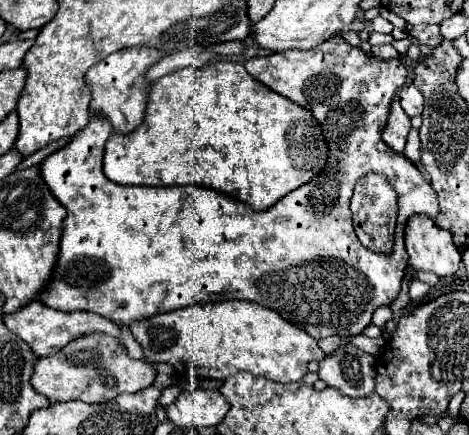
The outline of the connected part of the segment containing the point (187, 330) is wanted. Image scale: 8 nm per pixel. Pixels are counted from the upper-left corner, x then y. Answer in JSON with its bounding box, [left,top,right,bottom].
[130,300,326,382]

